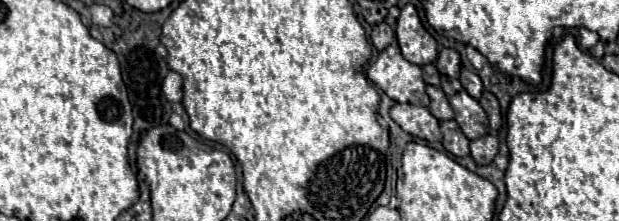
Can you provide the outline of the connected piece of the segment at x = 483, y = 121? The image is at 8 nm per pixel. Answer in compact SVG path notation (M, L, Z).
M460 91L454 97L450 97L450 105L456 113L456 123L468 139L478 139L488 133L488 117L484 109L466 91Z

